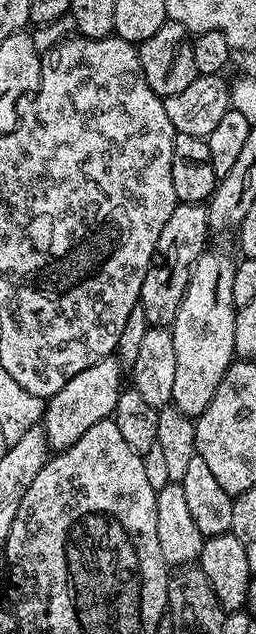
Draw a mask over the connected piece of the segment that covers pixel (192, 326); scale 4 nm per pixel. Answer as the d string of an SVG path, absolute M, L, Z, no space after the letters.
M213 248L206 249L193 266L187 292L183 296L183 304L171 327L175 340L175 385L171 388L172 405L188 416L203 413L207 404L211 404L211 396L215 396L215 388L219 388L227 368L235 360L233 349L235 348L235 320L238 307L234 306L231 300L231 280L235 280L234 265L235 258L231 255L224 254L221 250L213 250Z

